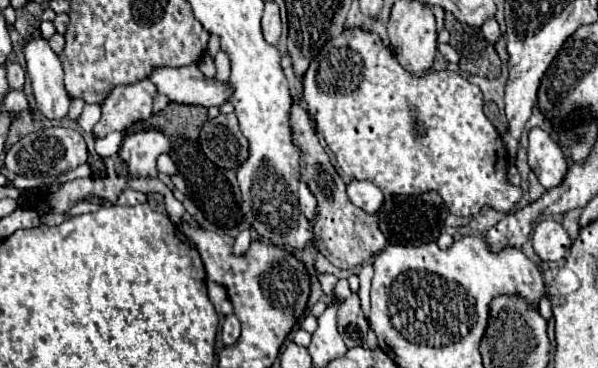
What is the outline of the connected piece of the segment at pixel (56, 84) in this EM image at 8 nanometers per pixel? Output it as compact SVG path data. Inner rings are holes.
M42 35L24 41L24 57L36 97L36 109L48 119L66 117L70 97L64 87L64 71L60 57L50 49L48 41Z

